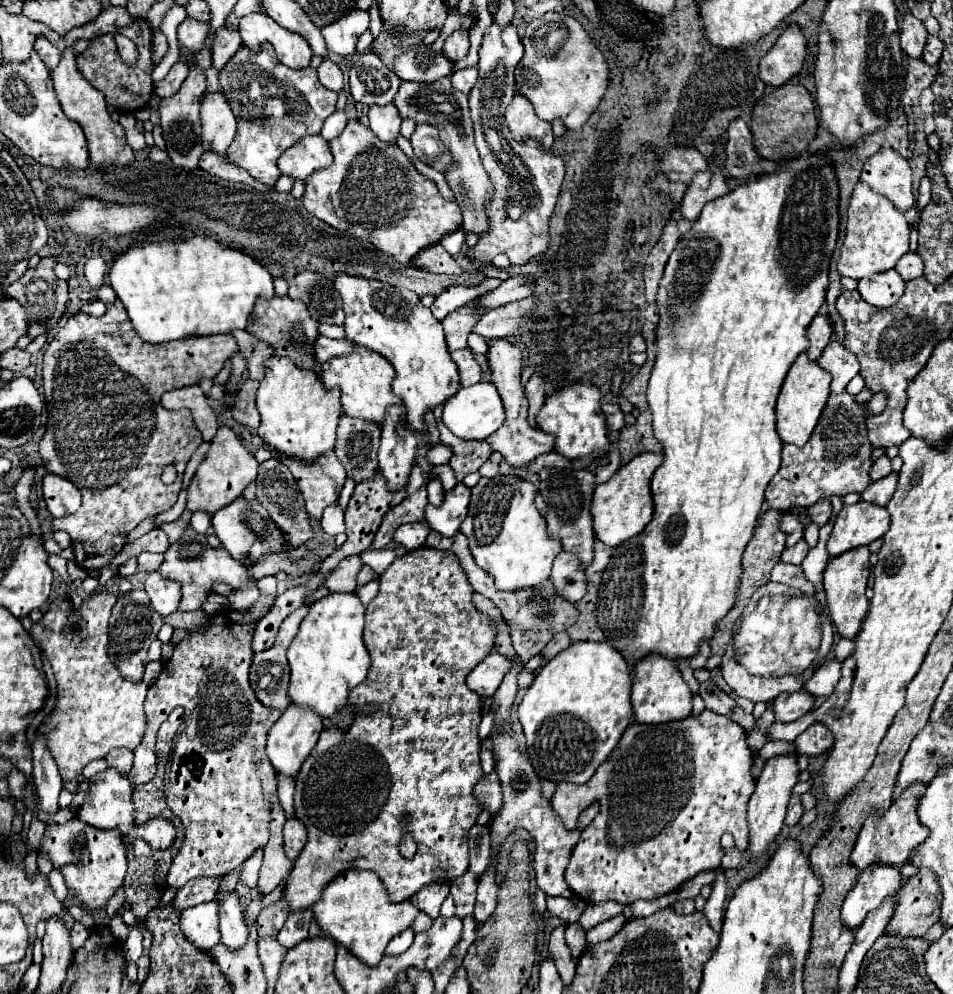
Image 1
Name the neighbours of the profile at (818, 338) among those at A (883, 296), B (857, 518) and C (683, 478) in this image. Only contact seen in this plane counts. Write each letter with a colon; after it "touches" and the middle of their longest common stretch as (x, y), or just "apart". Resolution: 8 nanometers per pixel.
A: apart
B: apart
C: touches (807, 329)

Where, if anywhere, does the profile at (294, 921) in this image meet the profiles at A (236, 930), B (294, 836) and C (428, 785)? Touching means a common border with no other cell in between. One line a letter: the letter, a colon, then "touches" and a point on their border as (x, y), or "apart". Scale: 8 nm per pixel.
A: apart
B: apart
C: touches (301, 908)

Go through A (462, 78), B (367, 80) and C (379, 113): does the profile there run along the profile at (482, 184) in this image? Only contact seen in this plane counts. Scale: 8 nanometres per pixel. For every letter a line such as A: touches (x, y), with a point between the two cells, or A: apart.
A: touches (455, 89)
B: touches (396, 92)
C: touches (397, 110)

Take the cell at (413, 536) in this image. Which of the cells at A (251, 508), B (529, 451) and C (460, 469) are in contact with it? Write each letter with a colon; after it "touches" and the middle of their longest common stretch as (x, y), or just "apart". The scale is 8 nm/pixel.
A: apart
B: apart
C: apart

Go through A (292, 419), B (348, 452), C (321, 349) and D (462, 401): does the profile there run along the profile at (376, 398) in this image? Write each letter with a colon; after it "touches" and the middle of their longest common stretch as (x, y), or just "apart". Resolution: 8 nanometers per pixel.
A: touches (332, 388)
B: touches (360, 419)
C: touches (338, 355)
D: apart

